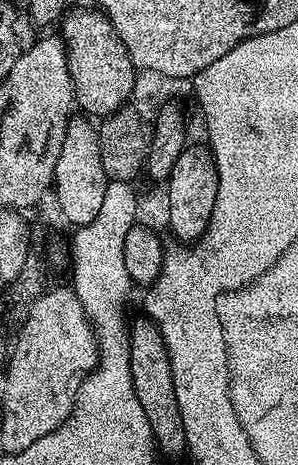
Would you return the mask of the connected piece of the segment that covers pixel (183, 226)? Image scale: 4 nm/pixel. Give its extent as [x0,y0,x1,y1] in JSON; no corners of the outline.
[165,144,219,243]

